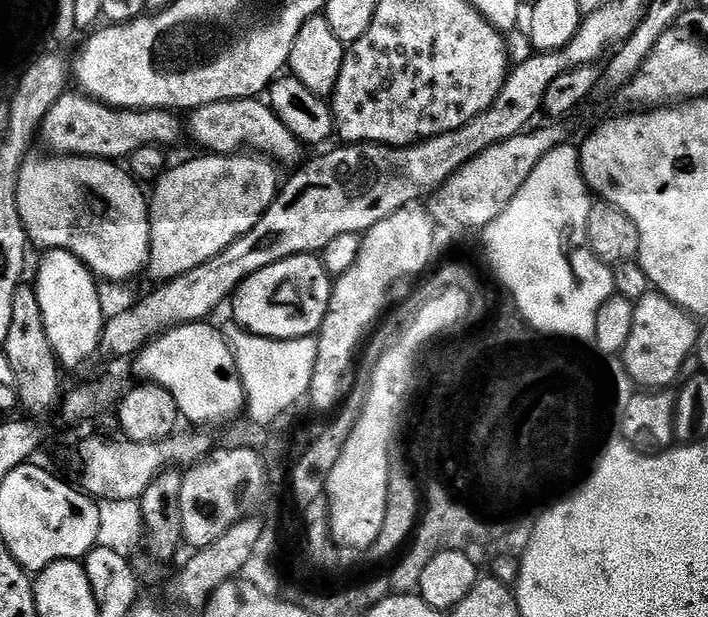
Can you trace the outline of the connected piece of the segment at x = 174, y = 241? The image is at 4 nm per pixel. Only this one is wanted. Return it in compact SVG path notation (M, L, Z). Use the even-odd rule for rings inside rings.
M206 154L204 158L196 158L186 164L178 165L177 168L175 168L175 166L169 167L164 175L160 177L158 183L155 185L155 188L157 187L156 193L150 196L150 223L152 225L152 234L149 238L149 246L151 252L146 267L147 275L152 275L154 279L158 280L156 282L171 282L176 280L179 276L186 275L200 265L208 264L211 260L219 259L220 256L234 246L232 244L236 240L244 235L246 237L251 235L253 228L260 222L266 210L268 210L269 206L276 200L276 196L280 189L280 181L278 182L278 174L274 168L275 163L271 159L260 154L246 154L250 156L242 155L244 154Z

